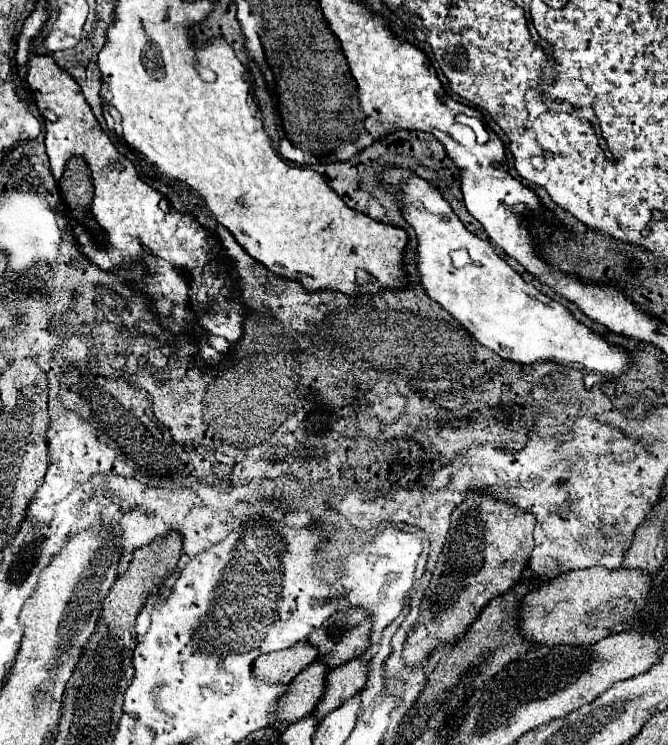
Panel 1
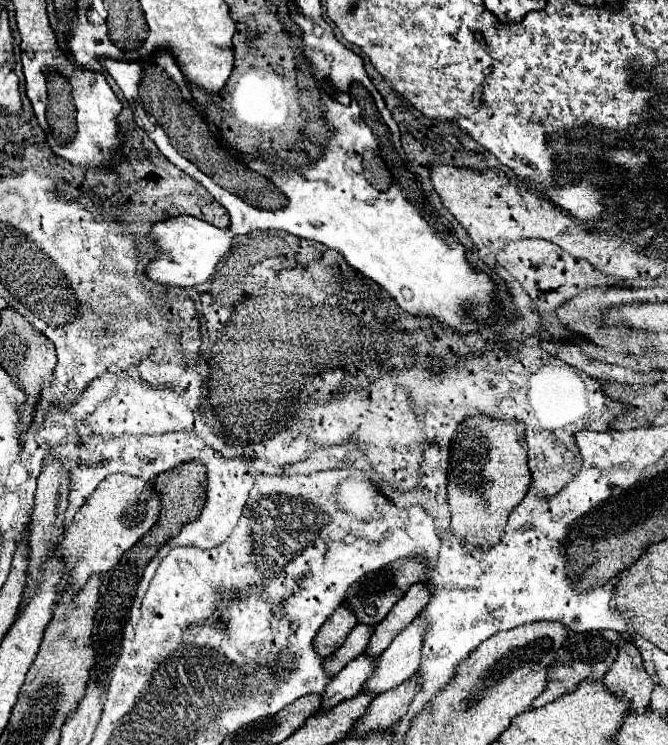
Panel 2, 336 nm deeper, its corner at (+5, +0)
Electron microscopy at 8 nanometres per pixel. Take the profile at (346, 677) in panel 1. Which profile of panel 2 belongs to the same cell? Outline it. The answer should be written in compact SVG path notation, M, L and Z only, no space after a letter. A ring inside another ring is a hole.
M414 583L404 597L392 607L392 611L384 617L384 621L380 621L376 625L376 631L370 639L370 645L366 649L366 653L370 653L372 657L382 655L382 651L392 643L392 639L424 609L424 605L430 601L432 597L432 585L428 583Z

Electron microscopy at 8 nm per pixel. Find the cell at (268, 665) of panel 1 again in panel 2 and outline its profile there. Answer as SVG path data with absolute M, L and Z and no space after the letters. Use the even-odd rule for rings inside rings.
M340 605L332 615L330 619L322 625L314 645L316 645L316 651L322 655L322 657L328 657L332 655L348 637L348 633L354 629L354 625L358 623L354 611L350 605Z

